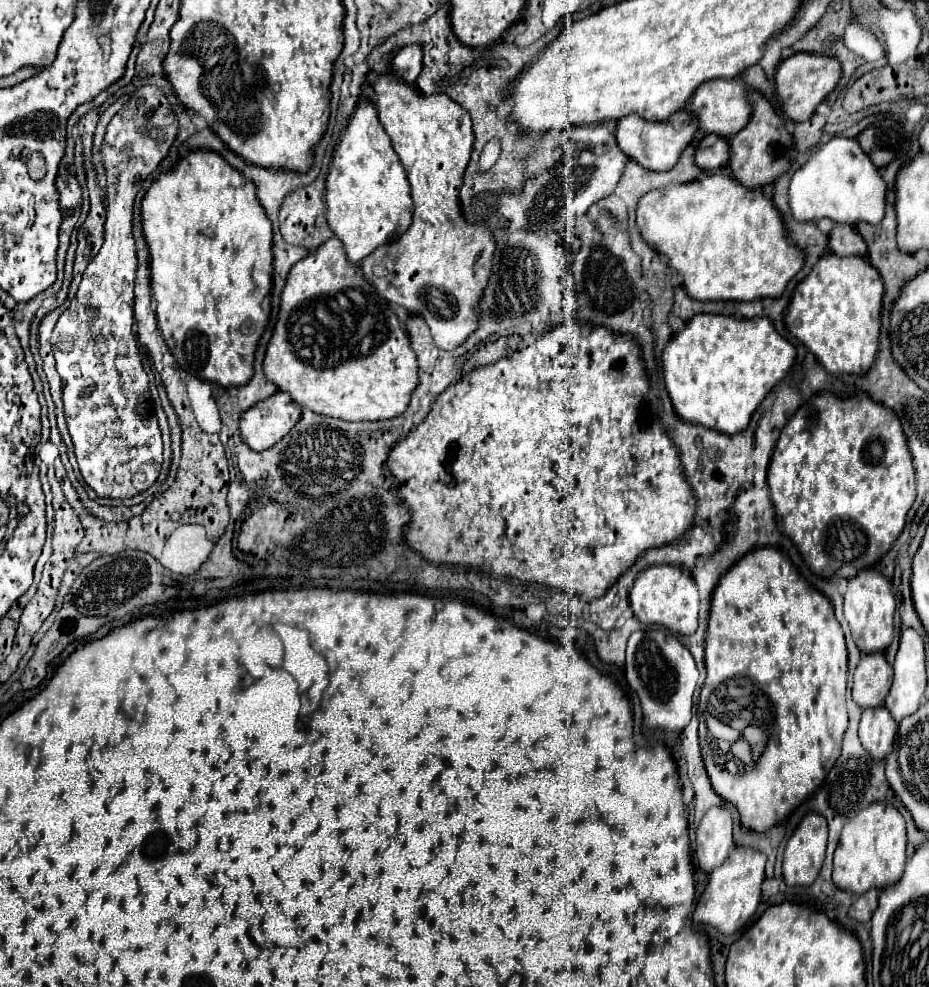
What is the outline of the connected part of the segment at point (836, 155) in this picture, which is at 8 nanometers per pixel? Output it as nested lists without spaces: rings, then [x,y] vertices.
[[[832,138],[828,144],[818,144],[810,156],[810,160],[794,172],[790,180],[790,208],[796,220],[802,222],[818,222],[822,218],[830,218],[838,224],[852,224],[856,226],[858,222],[868,222],[868,224],[878,224],[884,218],[886,210],[886,182],[880,176],[878,168],[872,164],[868,154],[860,148],[856,138]]]

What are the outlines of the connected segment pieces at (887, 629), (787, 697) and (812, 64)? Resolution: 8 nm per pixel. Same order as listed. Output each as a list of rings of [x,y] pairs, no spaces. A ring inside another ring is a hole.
[[[868,568],[860,572],[856,578],[848,580],[848,592],[844,596],[844,616],[850,624],[852,638],[860,652],[872,654],[872,652],[886,652],[884,648],[890,646],[892,634],[894,634],[894,610],[896,600],[892,594],[890,580],[880,574],[876,568]]]
[[[773,546],[754,548],[720,578],[714,590],[704,662],[708,676],[698,702],[698,720],[706,772],[716,794],[734,804],[740,812],[742,828],[766,832],[782,822],[824,782],[840,756],[842,738],[848,726],[848,652],[842,626],[834,616],[832,602],[806,584],[786,554]],[[748,726],[758,726],[758,732],[764,734],[764,748],[758,756],[754,754],[754,768],[730,772],[728,764],[734,762],[716,760],[714,756],[720,758],[722,752],[722,746],[716,748],[716,744],[720,744],[720,740],[740,740]]]
[[[796,52],[786,58],[776,72],[778,100],[784,104],[784,118],[794,122],[808,120],[816,106],[838,86],[842,78],[842,66],[834,56],[812,56],[810,52]]]

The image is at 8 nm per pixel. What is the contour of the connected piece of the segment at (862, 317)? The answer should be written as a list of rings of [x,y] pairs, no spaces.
[[[824,254],[812,272],[796,286],[784,320],[788,330],[816,354],[828,372],[864,376],[880,344],[882,296],[882,276],[866,258]]]

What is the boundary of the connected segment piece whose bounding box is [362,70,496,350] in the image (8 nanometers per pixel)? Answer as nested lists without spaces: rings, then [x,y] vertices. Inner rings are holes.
[[[390,70],[380,74],[372,84],[372,88],[374,88],[372,104],[378,110],[378,118],[386,134],[390,136],[394,150],[400,156],[400,162],[404,164],[412,186],[414,218],[408,232],[388,242],[386,246],[380,246],[362,262],[362,272],[388,302],[406,308],[410,314],[422,316],[432,330],[432,338],[436,346],[444,350],[452,350],[458,348],[478,328],[480,314],[482,314],[480,300],[484,296],[484,288],[490,282],[492,268],[494,268],[494,252],[496,252],[496,240],[492,236],[492,230],[486,224],[476,226],[468,222],[466,216],[462,216],[460,198],[458,198],[464,170],[470,162],[472,144],[474,144],[472,120],[468,116],[468,110],[464,110],[460,104],[450,100],[446,94],[422,96],[408,84],[396,80],[390,74]],[[378,264],[386,268],[384,276],[376,274]]]

